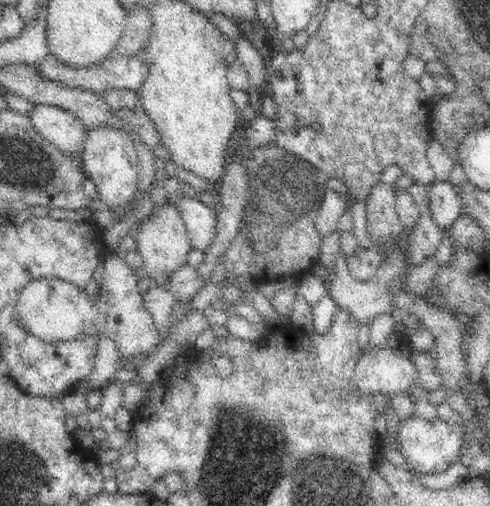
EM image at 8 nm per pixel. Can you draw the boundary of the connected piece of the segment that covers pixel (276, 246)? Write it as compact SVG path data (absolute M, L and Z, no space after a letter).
M274 143L257 149L253 159L247 161L247 170L250 201L239 237L225 255L227 275L249 274L264 284L310 274L320 259L323 237L315 223L327 189L326 181L318 181L312 165L285 153Z

